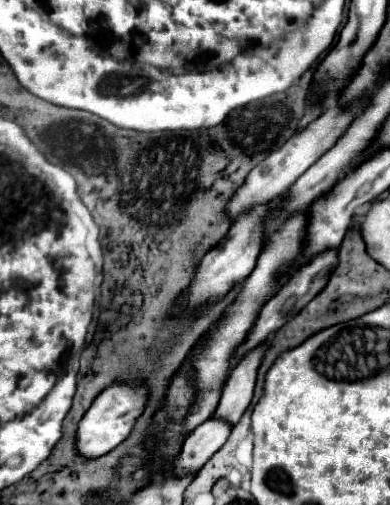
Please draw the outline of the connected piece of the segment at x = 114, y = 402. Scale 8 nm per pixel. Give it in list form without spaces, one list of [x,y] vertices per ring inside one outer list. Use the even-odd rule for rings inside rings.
[[[113,383],[113,387],[107,387],[87,409],[87,413],[79,421],[77,429],[77,451],[85,459],[97,459],[111,449],[115,449],[121,441],[127,439],[131,433],[135,419],[141,415],[147,399],[147,389],[145,387],[135,387],[135,385],[125,385],[125,383]]]

